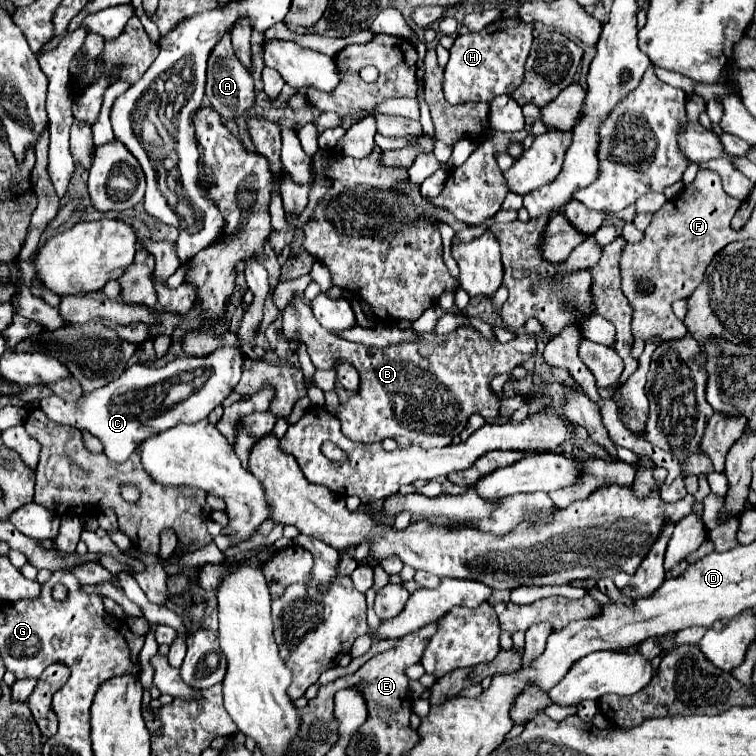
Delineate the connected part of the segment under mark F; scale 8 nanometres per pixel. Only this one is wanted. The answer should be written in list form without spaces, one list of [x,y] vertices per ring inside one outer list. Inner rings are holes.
[[[699,169],[693,183],[685,185],[681,195],[669,203],[671,209],[659,209],[653,215],[653,223],[645,231],[645,239],[641,243],[627,243],[623,257],[621,257],[621,275],[623,275],[623,291],[629,303],[633,305],[633,335],[641,339],[651,339],[657,335],[661,341],[665,339],[679,339],[687,335],[687,327],[681,319],[673,315],[671,303],[675,299],[687,299],[695,287],[701,283],[705,267],[711,263],[713,255],[721,251],[725,245],[729,245],[735,239],[735,231],[731,229],[731,219],[735,211],[739,209],[739,199],[725,195],[721,187],[720,176],[711,169]]]

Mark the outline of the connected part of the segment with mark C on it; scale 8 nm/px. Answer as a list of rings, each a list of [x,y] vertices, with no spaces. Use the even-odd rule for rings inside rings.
[[[247,259],[247,271],[245,279],[253,293],[253,303],[243,315],[243,323],[237,331],[237,341],[231,347],[217,349],[209,357],[177,357],[171,363],[167,363],[161,369],[151,369],[143,365],[131,365],[127,371],[111,381],[109,385],[95,389],[87,397],[81,397],[75,403],[67,403],[59,399],[57,395],[41,399],[41,409],[53,419],[55,423],[65,423],[75,429],[87,429],[93,435],[97,435],[103,441],[105,455],[111,461],[127,461],[129,455],[137,447],[137,439],[141,435],[153,435],[153,431],[165,431],[173,427],[173,423],[195,423],[205,419],[219,403],[227,399],[227,395],[235,389],[235,385],[241,379],[241,365],[247,357],[243,345],[255,345],[255,339],[259,335],[261,319],[263,319],[263,303],[269,295],[269,279],[265,267],[261,263]],[[171,379],[179,379],[177,383],[187,385],[187,395],[183,395],[179,401],[171,399]]]

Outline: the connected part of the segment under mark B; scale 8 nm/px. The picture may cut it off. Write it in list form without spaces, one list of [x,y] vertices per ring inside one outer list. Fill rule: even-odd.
[[[295,297],[283,311],[283,335],[285,339],[301,337],[318,370],[331,370],[335,363],[349,361],[359,371],[359,393],[337,411],[349,439],[373,443],[393,437],[401,447],[419,443],[423,449],[449,445],[473,413],[483,415],[487,423],[503,421],[501,397],[491,391],[491,381],[501,373],[511,373],[537,353],[537,341],[529,333],[521,331],[509,343],[489,343],[473,327],[461,327],[443,337],[421,333],[421,343],[375,349],[325,331],[301,297]],[[411,435],[417,435],[415,441]]]

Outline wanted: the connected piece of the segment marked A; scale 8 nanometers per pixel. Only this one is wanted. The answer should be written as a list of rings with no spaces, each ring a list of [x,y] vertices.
[[[227,31],[219,43],[213,47],[209,55],[209,67],[207,67],[207,99],[211,101],[213,109],[223,119],[243,117],[247,109],[253,105],[253,77],[249,69],[237,59],[233,47],[231,47],[231,33]]]

